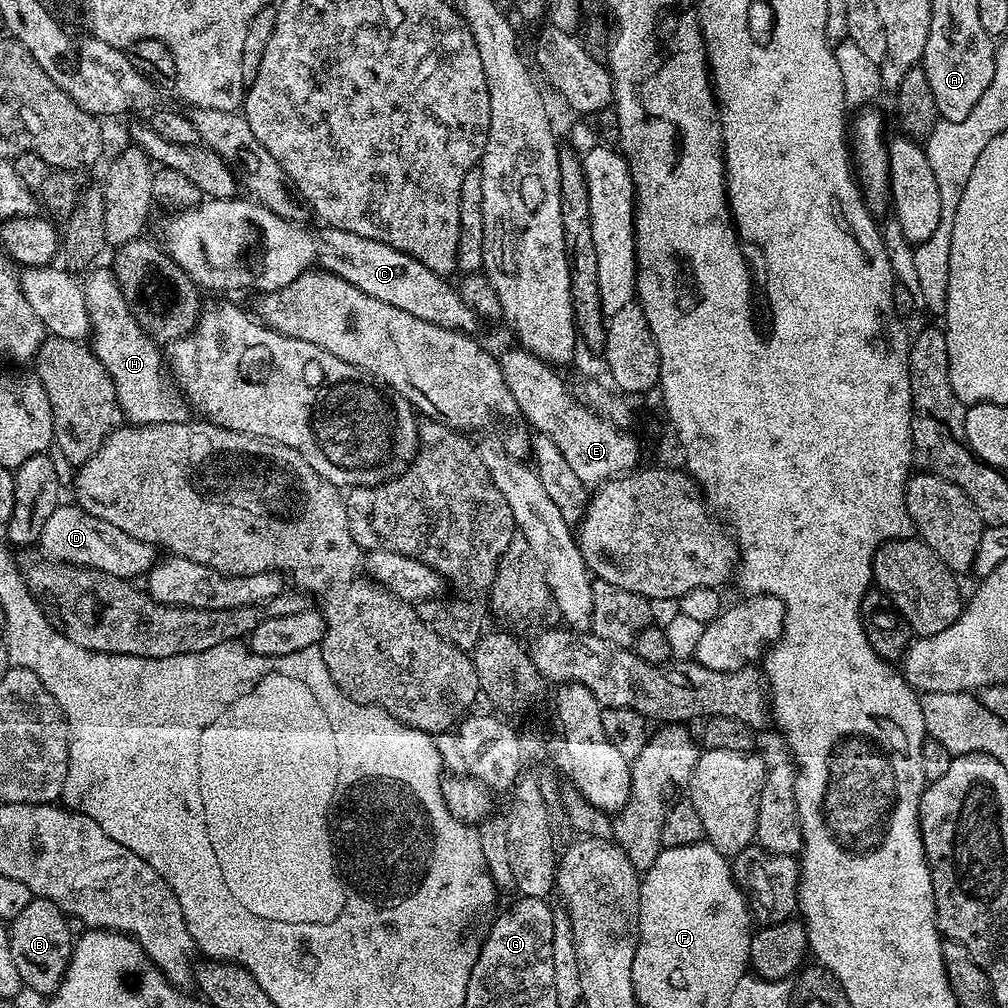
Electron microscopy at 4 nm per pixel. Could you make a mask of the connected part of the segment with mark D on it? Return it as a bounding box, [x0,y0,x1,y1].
[38,502,158,578]

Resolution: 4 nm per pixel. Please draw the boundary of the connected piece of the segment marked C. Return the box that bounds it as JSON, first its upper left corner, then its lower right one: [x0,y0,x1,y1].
[244,210,477,334]

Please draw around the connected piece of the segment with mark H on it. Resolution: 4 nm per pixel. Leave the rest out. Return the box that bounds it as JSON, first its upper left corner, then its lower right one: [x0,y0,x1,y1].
[82,271,189,426]

